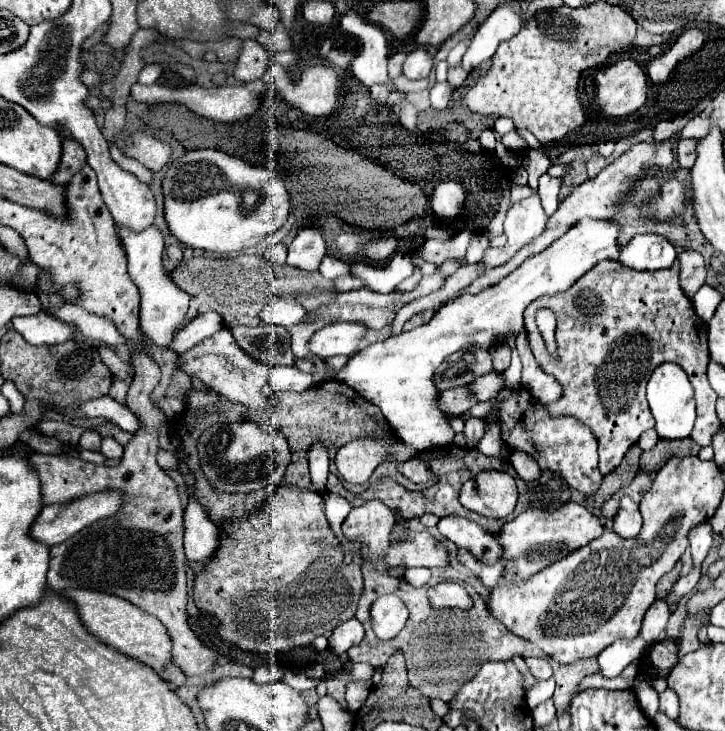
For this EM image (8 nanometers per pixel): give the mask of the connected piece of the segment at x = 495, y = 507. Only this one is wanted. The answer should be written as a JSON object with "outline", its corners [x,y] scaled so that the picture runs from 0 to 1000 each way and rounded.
{"outline":[[[663,646],[636,668],[636,689],[672,709],[699,709],[713,692],[713,665],[699,646]]]}

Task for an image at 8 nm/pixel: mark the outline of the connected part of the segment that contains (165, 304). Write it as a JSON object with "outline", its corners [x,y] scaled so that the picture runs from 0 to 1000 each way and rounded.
{"outline":[[[206,309],[197,317],[181,317],[181,312],[161,312],[167,337],[175,350],[175,369],[181,383],[189,389],[194,402],[194,451],[208,462],[211,471],[228,476],[244,457],[244,446],[255,438],[261,421],[261,402],[252,399],[230,380],[230,372],[222,358],[225,345],[225,320],[217,309]]]}

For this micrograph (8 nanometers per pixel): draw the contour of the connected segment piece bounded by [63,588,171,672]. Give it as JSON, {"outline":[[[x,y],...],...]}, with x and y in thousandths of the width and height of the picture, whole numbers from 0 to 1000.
{"outline":[[[90,807],[87,813],[98,815],[98,821],[106,826],[106,834],[112,840],[114,854],[123,865],[128,865],[137,876],[148,878],[156,886],[164,886],[170,895],[194,903],[197,908],[214,914],[217,919],[228,917],[228,908],[236,906],[236,870],[230,859],[214,843],[197,837],[194,832],[186,832],[178,821],[170,821],[167,815],[150,815],[148,810],[126,810],[126,807]]]}

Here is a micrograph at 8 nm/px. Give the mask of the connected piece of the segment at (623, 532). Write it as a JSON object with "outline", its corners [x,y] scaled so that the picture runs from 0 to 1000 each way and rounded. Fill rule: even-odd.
{"outline":[[[862,679],[846,709],[846,725],[859,736],[876,736],[884,725],[884,717],[887,717],[887,711],[881,703],[881,689]]]}

